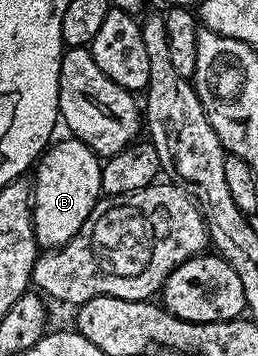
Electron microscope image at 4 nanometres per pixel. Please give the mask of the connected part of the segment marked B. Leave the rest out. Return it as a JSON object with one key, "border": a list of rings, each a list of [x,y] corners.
{"border":[[[74,139],[66,140],[56,140],[40,156],[33,169],[35,177],[33,176],[31,218],[35,228],[35,241],[43,251],[59,249],[69,243],[69,239],[81,231],[81,223],[89,219],[89,211],[93,211],[95,202],[101,196],[103,167],[99,154],[94,153],[85,143]]]}

